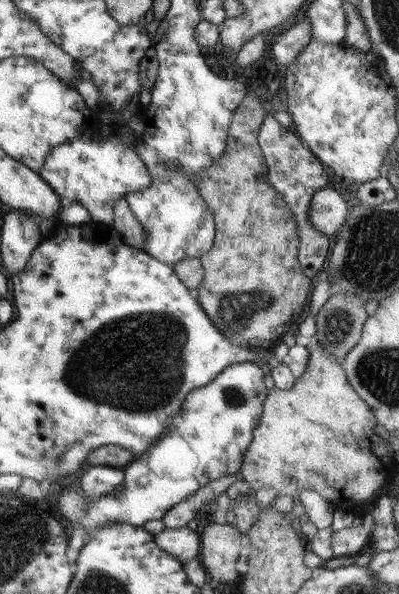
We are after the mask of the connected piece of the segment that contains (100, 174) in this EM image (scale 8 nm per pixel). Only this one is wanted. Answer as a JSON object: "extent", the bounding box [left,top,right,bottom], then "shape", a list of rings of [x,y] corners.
{"extent":[38,132,152,225],"shape":[[[117,132],[102,141],[94,141],[88,133],[84,133],[82,137],[70,140],[67,144],[54,146],[46,156],[44,165],[39,169],[38,173],[42,180],[50,185],[60,197],[81,203],[86,207],[90,212],[92,221],[111,225],[113,223],[115,201],[119,197],[125,197],[127,193],[134,193],[148,188],[150,182],[152,182],[151,173],[142,158],[136,153],[135,149],[131,149],[120,140]]]}

